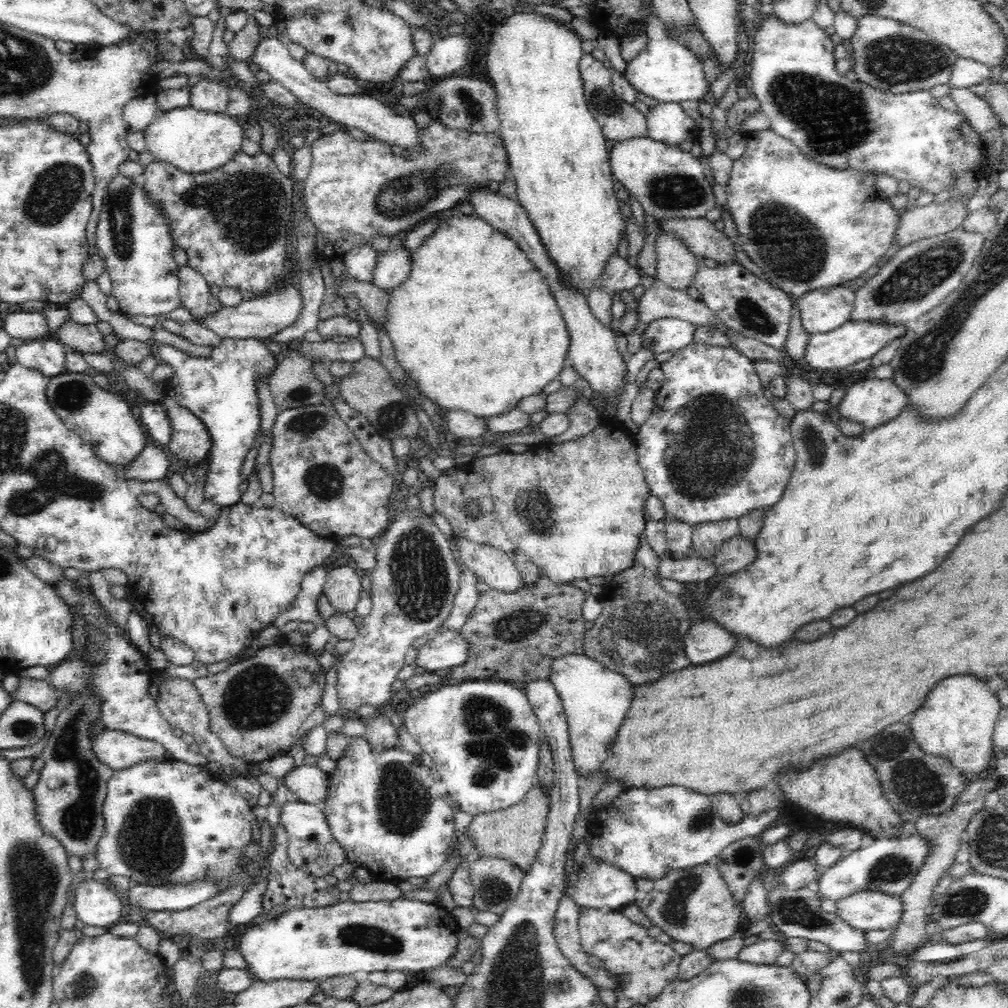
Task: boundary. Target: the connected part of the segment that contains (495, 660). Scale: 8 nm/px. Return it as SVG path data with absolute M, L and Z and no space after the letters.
M541 576L534 584L520 587L511 593L489 588L479 593L478 604L466 624L460 628L460 635L470 645L470 654L464 664L444 670L452 680L512 680L523 685L531 681L547 680L551 666L559 656L584 653L584 639L589 624L584 620L582 607L587 594L576 583L558 583Z

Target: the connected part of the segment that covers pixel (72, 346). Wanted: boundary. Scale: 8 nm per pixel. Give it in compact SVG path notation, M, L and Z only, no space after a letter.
M72 319L58 327L55 335L69 353L77 354L104 352L108 347L103 337L96 324L81 325Z

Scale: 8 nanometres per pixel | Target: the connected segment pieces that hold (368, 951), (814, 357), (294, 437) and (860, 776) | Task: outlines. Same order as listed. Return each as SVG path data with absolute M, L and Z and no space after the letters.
M396 899L396 900L378 900L378 901L364 901L356 902L344 900L338 904L324 905L324 906L305 906L304 908L286 908L286 910L278 917L270 917L266 921L250 926L246 933L240 940L240 954L244 957L246 962L246 970L253 976L256 982L272 982L272 980L317 980L325 979L332 976L342 976L342 974L354 974L358 970L364 972L390 972L401 971L406 976L406 984L400 991L406 991L422 982L423 975L436 967L447 966L448 959L453 959L452 955L456 952L458 944L458 933L460 926L457 924L451 911L444 909L436 902L423 902L418 900Z
M872 319L852 320L827 333L809 334L802 362L807 370L835 370L852 366L860 360L872 358L888 343L904 336L911 324L904 321L890 323L890 321L874 321Z
M324 404L280 410L269 433L272 436L269 460L273 474L271 493L278 509L302 521L312 532L337 541L347 536L372 539L382 530L387 530L390 512L384 504L390 502L394 476L363 449L354 431L348 428L336 410Z
M850 748L836 758L826 758L812 766L802 766L800 770L802 772L782 774L778 782L786 800L796 804L798 810L839 828L859 828L878 839L901 835L904 820L888 803L874 767L868 764L867 754L862 750Z

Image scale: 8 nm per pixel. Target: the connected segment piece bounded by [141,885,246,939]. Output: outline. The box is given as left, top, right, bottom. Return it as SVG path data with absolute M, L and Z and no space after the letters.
M235 885L219 892L219 894L214 895L212 898L209 898L200 904L196 904L196 906L192 906L192 908L187 908L186 910L142 911L142 920L143 923L153 926L165 937L175 934L180 934L180 936L194 934L194 936L197 936L198 938L220 938L226 934L228 926L231 925L229 924L229 912L245 892L246 888L244 888L243 885Z

